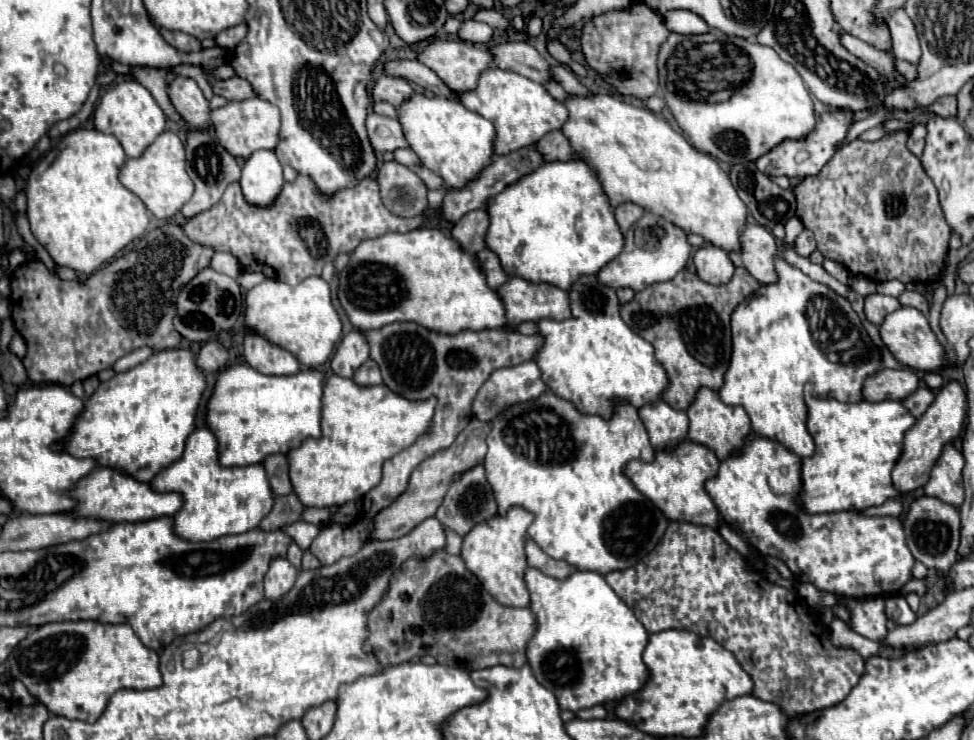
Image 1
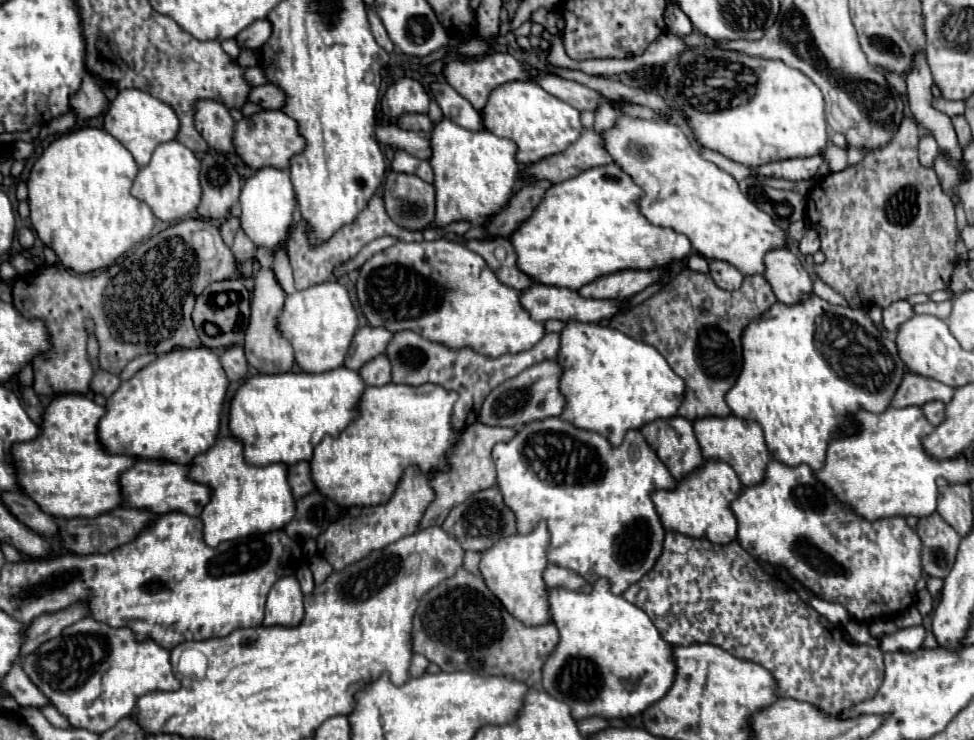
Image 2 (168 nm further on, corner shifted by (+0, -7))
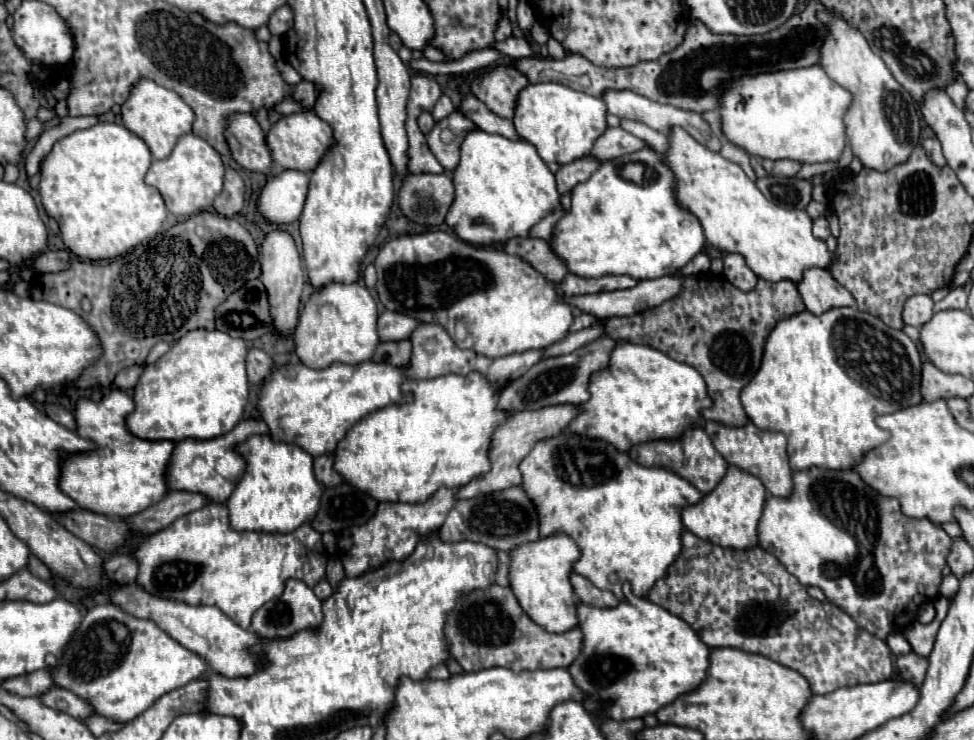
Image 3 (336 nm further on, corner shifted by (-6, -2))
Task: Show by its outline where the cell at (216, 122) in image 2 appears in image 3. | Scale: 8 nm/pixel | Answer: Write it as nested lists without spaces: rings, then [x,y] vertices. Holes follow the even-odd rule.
[[[235,114],[229,118],[227,142],[237,164],[251,172],[271,174],[273,158],[267,146],[267,134],[251,114]]]

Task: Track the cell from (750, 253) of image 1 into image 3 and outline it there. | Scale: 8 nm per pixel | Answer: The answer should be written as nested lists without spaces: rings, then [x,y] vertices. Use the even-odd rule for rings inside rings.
[[[807,270],[803,280],[797,284],[797,290],[807,306],[807,310],[815,316],[839,308],[839,306],[855,306],[855,298],[847,292],[827,270]]]

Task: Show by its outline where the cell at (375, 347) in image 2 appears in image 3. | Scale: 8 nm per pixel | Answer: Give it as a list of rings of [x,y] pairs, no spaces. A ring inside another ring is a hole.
[[[389,310],[383,312],[377,322],[381,342],[387,342],[387,340],[397,342],[397,340],[409,338],[417,326],[419,326],[419,320],[415,320],[411,316],[403,316],[399,312],[389,312]]]

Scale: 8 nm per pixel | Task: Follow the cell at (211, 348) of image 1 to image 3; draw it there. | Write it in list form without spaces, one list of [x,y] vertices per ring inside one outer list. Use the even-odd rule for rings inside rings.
[[[251,348],[247,354],[247,376],[251,384],[263,384],[273,372],[275,362],[259,348]]]

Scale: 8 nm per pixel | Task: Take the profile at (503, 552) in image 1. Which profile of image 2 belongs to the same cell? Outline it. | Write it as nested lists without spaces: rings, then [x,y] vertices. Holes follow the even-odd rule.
[[[535,525],[533,533],[513,537],[503,537],[497,545],[481,551],[479,571],[485,579],[489,591],[503,603],[503,607],[525,625],[543,625],[549,623],[549,603],[547,603],[547,587],[543,583],[543,569],[547,565],[547,543],[549,531],[547,525]]]

